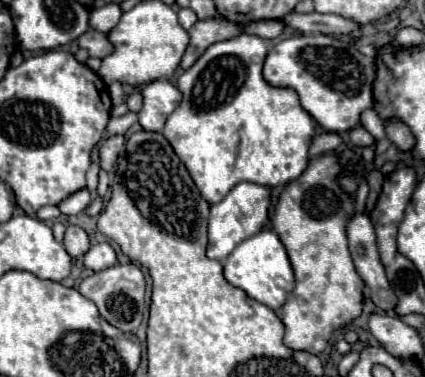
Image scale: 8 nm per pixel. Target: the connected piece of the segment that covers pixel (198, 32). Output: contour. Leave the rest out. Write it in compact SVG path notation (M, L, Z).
M215 17L215 19L203 19L203 21L197 21L191 29L189 29L189 45L187 45L187 51L181 59L181 69L189 69L201 55L203 51L217 43L217 41L225 41L225 39L231 39L235 35L243 33L243 29L237 25L237 23L231 23L223 17Z

